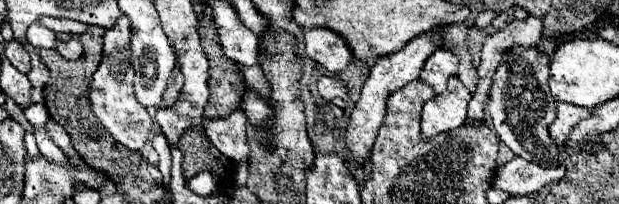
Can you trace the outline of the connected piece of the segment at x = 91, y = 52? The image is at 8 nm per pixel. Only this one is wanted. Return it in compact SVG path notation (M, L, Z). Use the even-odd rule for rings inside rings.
M89 26L89 30L85 34L77 36L77 40L83 44L85 52L75 62L65 60L55 50L45 50L45 58L41 58L41 60L45 60L43 64L49 68L51 78L45 84L43 92L45 92L45 106L49 110L51 120L55 120L57 124L61 124L65 128L65 132L71 138L73 148L79 152L79 156L85 160L85 164L89 164L91 168L109 172L109 176L113 176L113 180L119 184L119 182L123 182L123 178L127 174L133 174L139 168L141 154L131 152L129 148L125 148L117 140L113 140L111 134L95 120L95 114L91 112L91 106L89 106L89 98L87 98L89 82L91 82L91 76L101 62L103 32L105 30L101 30L97 26Z

